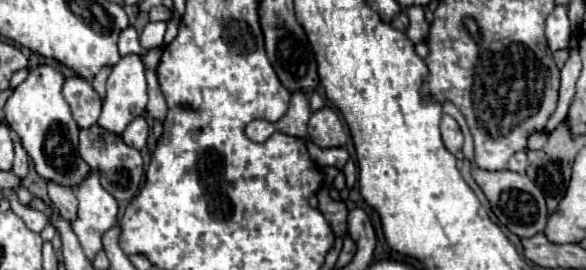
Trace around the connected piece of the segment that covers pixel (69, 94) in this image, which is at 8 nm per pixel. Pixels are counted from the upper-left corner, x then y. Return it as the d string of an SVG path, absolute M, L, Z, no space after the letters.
M68 78L64 84L64 98L70 104L72 116L80 128L90 128L98 122L102 100L96 90L82 78Z

